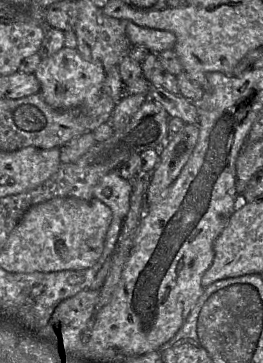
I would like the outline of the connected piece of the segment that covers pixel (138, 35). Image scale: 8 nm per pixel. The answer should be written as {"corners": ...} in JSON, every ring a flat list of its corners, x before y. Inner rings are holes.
{"corners":[[131,21,126,25,126,34,131,46,145,46,154,54,173,49,176,43,176,36,170,31,145,28]]}

